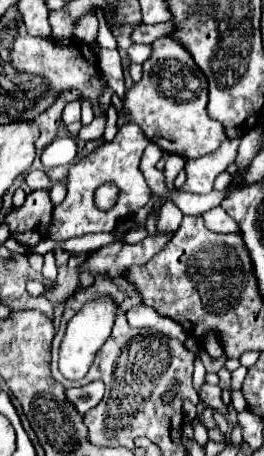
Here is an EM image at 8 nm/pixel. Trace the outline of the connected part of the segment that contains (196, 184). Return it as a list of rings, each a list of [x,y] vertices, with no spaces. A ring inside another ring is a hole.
[[[227,138],[213,154],[203,156],[199,160],[187,160],[187,164],[185,164],[187,180],[181,186],[181,190],[195,192],[195,194],[211,192],[213,180],[217,178],[217,174],[221,174],[235,160],[237,146],[239,146],[239,140]]]

